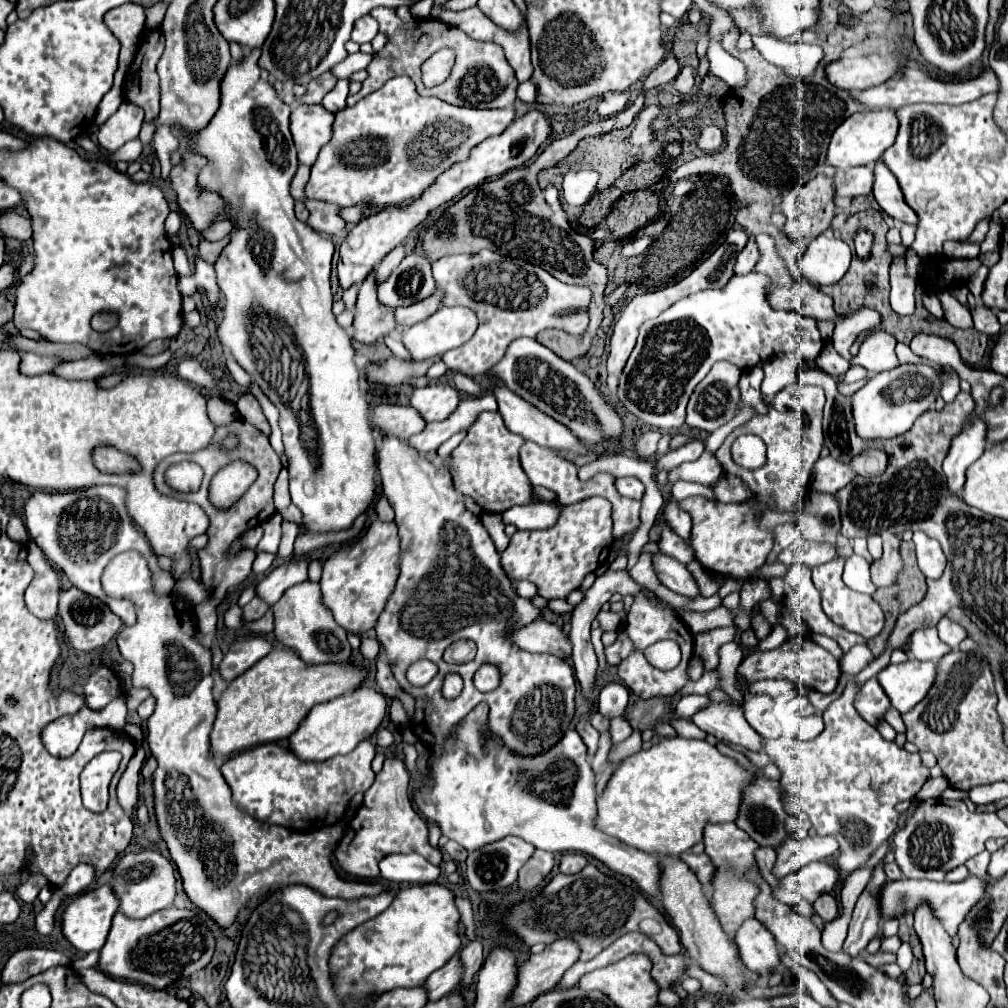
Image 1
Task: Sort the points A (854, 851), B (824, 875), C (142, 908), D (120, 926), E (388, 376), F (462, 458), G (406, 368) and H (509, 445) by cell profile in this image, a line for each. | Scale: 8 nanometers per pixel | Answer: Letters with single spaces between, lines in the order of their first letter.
A
B
C
D
E G
F H

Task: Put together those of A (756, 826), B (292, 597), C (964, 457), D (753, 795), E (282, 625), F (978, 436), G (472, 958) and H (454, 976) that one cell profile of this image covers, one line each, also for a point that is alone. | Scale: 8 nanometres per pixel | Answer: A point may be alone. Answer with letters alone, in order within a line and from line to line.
A D
B E
C F
G
H

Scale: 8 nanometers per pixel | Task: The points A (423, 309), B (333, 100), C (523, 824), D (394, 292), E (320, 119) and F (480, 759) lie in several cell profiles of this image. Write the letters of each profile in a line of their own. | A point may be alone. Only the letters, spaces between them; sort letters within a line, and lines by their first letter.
A
B
C F
D
E

